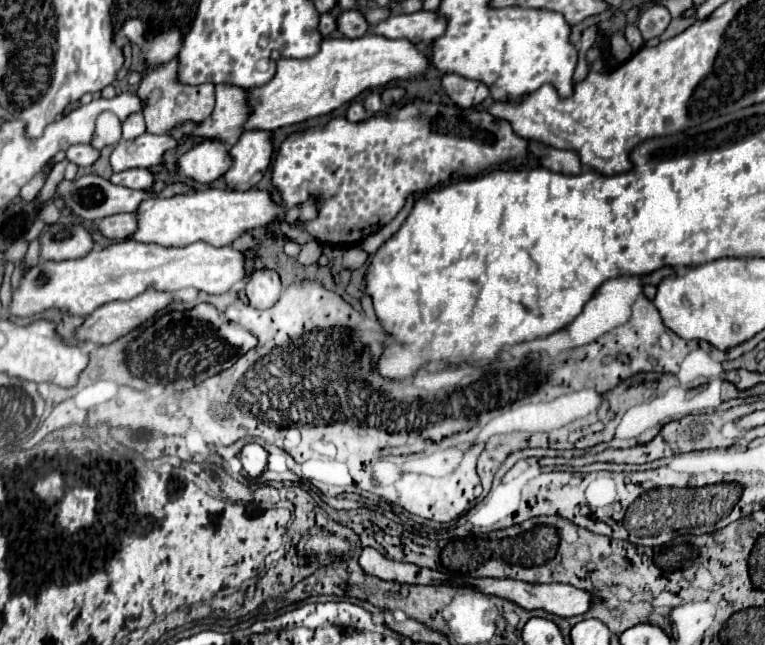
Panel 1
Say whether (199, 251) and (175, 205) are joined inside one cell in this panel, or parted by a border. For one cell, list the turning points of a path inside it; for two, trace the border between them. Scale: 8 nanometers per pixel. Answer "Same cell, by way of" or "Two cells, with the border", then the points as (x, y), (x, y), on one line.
Two cells, with the border (130, 237), (136, 242), (144, 244), (154, 243), (166, 248), (189, 246), (199, 241), (207, 242), (217, 247), (231, 245)

